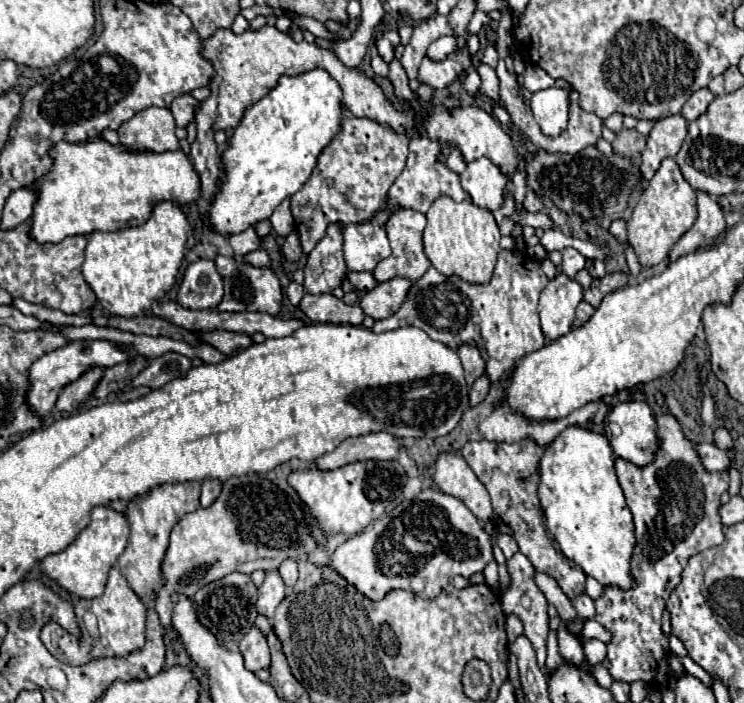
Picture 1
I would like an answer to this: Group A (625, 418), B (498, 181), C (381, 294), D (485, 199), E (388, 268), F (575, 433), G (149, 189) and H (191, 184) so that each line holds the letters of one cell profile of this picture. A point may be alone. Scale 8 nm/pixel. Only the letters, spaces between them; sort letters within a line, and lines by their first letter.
A
B D
C
E
F
G H

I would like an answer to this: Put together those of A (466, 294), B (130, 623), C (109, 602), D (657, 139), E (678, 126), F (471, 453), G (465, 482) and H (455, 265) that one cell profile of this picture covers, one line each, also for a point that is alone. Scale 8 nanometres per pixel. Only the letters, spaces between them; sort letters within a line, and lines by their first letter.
A
B C
D E
F
G
H

